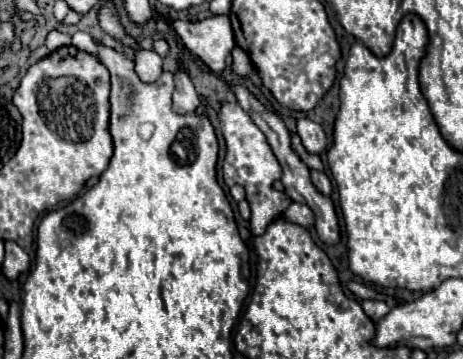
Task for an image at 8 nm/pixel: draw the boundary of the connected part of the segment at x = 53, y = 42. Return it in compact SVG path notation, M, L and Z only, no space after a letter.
M52 30L52 32L48 32L44 44L46 44L46 48L48 48L50 52L54 52L54 50L58 50L60 46L68 46L68 44L70 44L70 36L64 34L64 32L60 32L60 30Z

